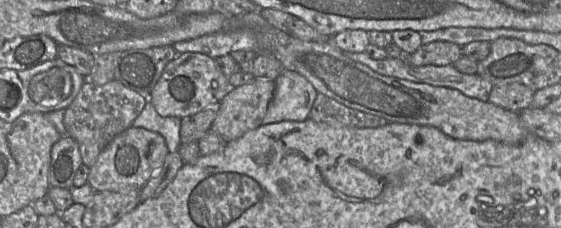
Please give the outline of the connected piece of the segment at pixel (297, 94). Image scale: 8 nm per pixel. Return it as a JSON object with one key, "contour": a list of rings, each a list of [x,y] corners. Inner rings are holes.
{"contour":[[[284,70],[275,80],[275,92],[263,124],[281,121],[301,122],[309,118],[318,91],[301,74]]]}

